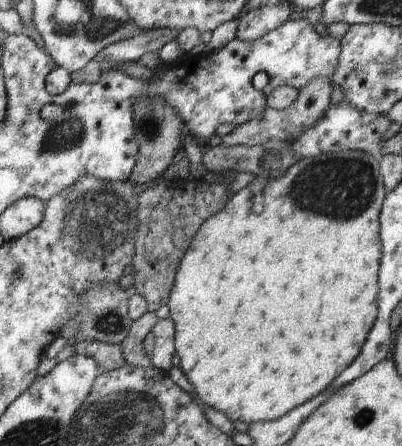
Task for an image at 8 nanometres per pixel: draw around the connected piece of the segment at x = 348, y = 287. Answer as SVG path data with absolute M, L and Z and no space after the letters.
M356 150L318 154L298 159L280 176L256 176L217 214L201 224L177 269L167 305L169 318L175 325L175 350L180 355L180 368L194 385L197 399L202 404L222 411L231 422L238 420L250 425L275 420L324 391L358 357L377 318L376 299L380 289L378 276L382 257L379 215L386 194L379 160L372 154Z

